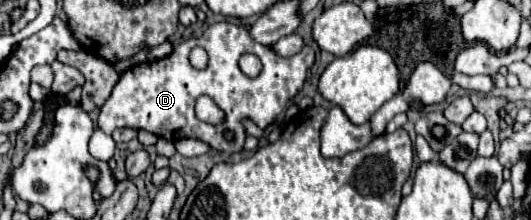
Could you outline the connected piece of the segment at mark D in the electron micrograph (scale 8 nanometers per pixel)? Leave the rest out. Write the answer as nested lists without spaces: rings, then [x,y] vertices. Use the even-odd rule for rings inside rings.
[[[216,22],[208,26],[200,38],[180,42],[170,56],[154,62],[142,62],[122,72],[110,98],[100,110],[98,128],[104,134],[112,134],[116,128],[148,130],[172,142],[178,138],[198,138],[222,152],[240,152],[246,140],[246,132],[240,120],[252,118],[262,130],[272,124],[290,104],[290,100],[300,92],[312,62],[314,50],[310,46],[304,46],[304,50],[296,56],[282,58],[272,52],[272,48],[254,42],[248,28],[230,22]],[[194,46],[202,46],[208,52],[206,70],[194,70],[190,66],[188,54]],[[246,52],[256,54],[262,62],[262,70],[256,78],[248,78],[238,68],[238,60]],[[202,94],[210,96],[226,112],[226,120],[222,124],[212,126],[196,118],[194,104]],[[226,132],[232,132],[234,140],[228,140]]]

